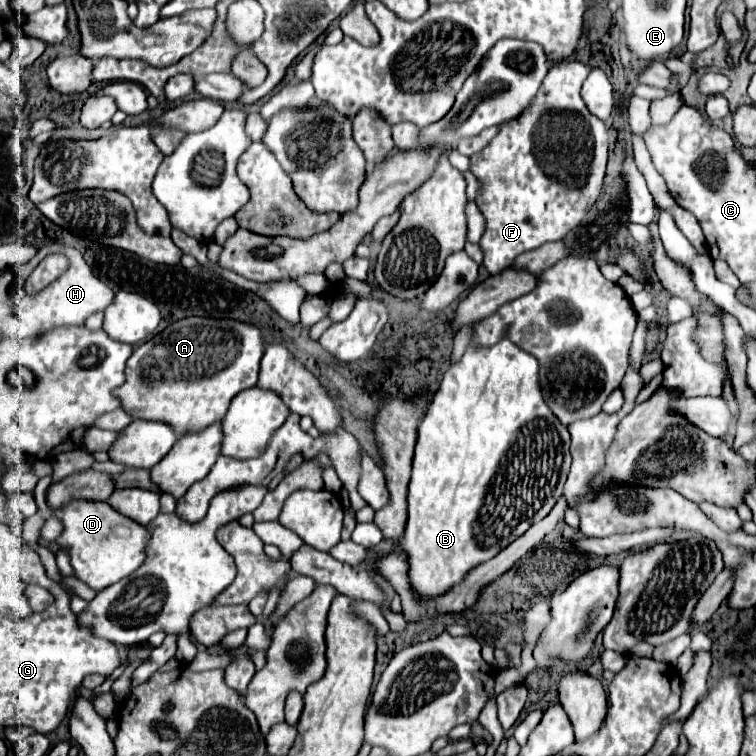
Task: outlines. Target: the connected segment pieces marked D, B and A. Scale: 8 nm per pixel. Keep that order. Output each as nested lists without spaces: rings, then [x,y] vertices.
[[[72,500],[64,508],[58,508],[54,516],[62,522],[64,530],[56,538],[60,550],[66,550],[76,578],[86,582],[92,590],[100,592],[118,580],[136,572],[146,560],[146,546],[150,532],[146,526],[126,518],[114,510],[108,502]]]
[[[506,336],[488,348],[478,346],[474,342],[468,344],[462,358],[444,372],[444,378],[432,398],[432,404],[428,406],[428,412],[426,412],[422,424],[418,426],[418,442],[416,442],[416,452],[414,452],[414,462],[412,462],[412,478],[408,484],[408,524],[406,524],[406,530],[402,536],[402,548],[410,558],[410,582],[414,582],[414,590],[418,590],[418,594],[426,594],[426,596],[444,594],[450,586],[454,586],[454,582],[462,580],[470,568],[478,566],[480,562],[490,560],[502,548],[506,548],[510,542],[520,538],[532,524],[540,522],[560,500],[562,486],[566,482],[570,462],[572,462],[570,432],[544,402],[540,382],[538,382],[538,372],[540,372],[540,362],[532,354],[518,348]]]
[[[190,316],[186,320],[178,320],[166,326],[152,340],[138,346],[126,364],[126,382],[114,392],[122,400],[122,408],[132,418],[146,420],[164,420],[174,426],[180,434],[188,434],[190,430],[202,430],[202,426],[210,426],[212,422],[220,422],[228,412],[230,400],[246,390],[256,386],[260,358],[264,354],[264,334],[258,326],[238,322],[238,320],[216,320]]]

